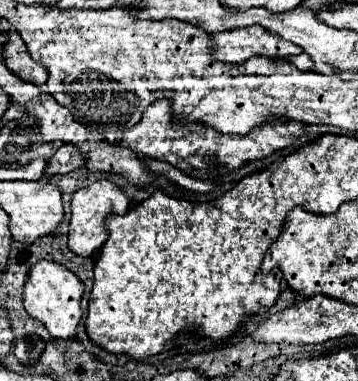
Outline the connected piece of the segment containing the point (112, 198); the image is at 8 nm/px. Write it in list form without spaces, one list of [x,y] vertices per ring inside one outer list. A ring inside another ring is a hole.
[[[97,179],[91,185],[75,191],[71,201],[71,223],[69,223],[69,241],[67,241],[69,249],[81,257],[95,255],[103,247],[109,235],[105,227],[105,217],[109,213],[123,215],[127,209],[129,209],[129,197],[121,187],[117,187],[109,179]]]

